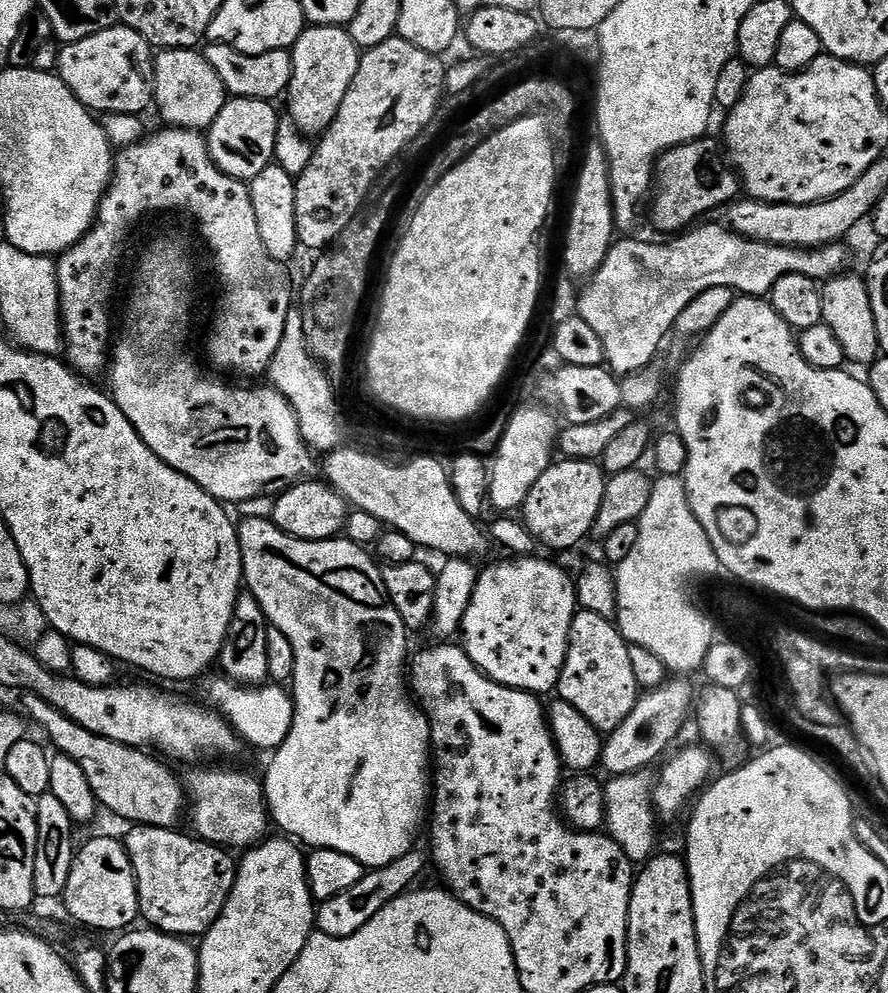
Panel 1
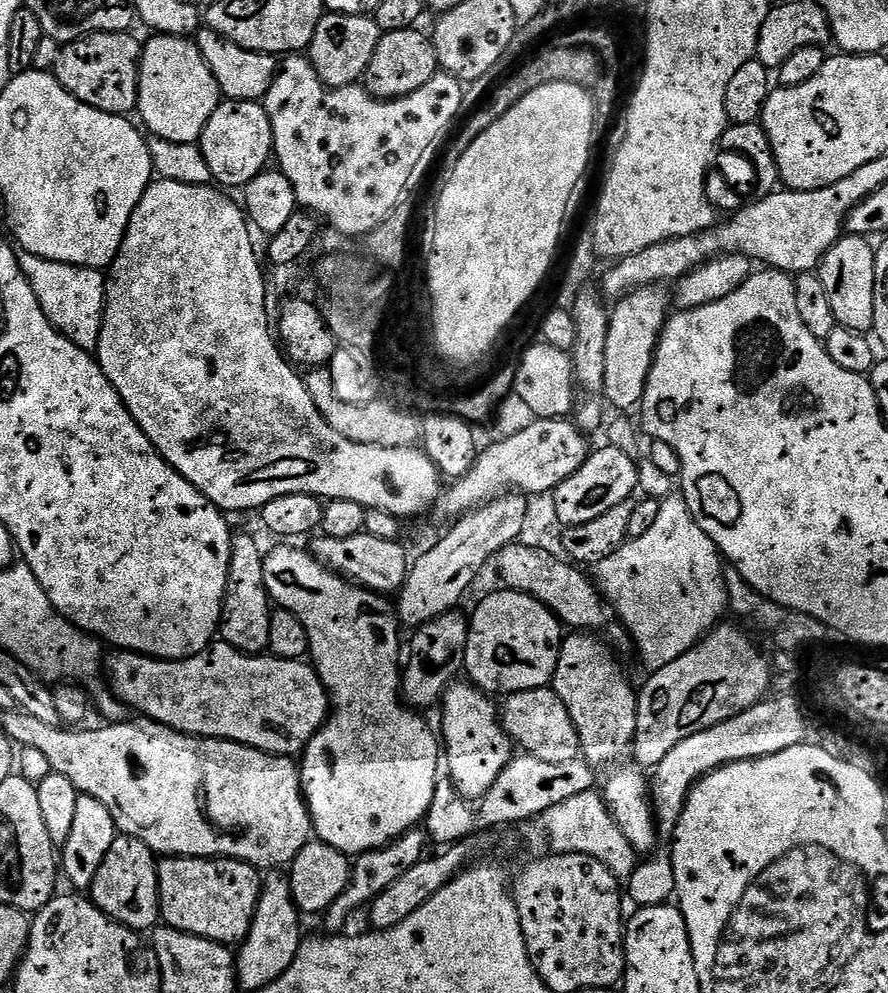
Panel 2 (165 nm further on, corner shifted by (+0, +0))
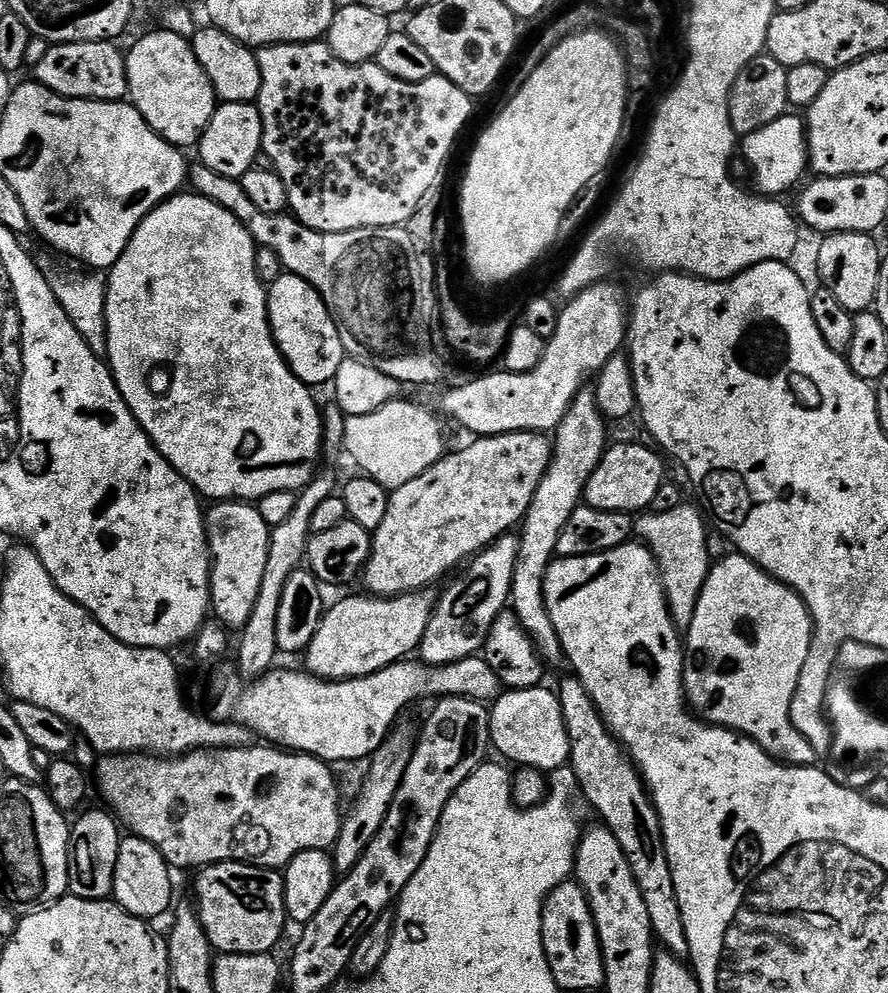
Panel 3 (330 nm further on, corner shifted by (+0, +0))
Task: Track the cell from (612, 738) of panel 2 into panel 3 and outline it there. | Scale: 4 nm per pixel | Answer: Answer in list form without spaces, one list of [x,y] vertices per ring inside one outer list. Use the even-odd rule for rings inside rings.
[[[575,678],[564,680],[558,687],[562,718],[566,722],[566,734],[570,738],[570,767],[576,775],[579,791],[584,792],[588,804],[601,816],[603,827],[608,828],[618,838],[618,846],[622,846],[622,854],[626,854],[626,862],[630,866],[630,874],[634,874],[634,882],[638,882],[638,890],[642,890],[642,902],[646,902],[646,914],[650,914],[652,935],[663,951],[681,958],[688,956],[690,942],[686,938],[686,922],[682,922],[682,906],[678,906],[678,890],[674,886],[674,874],[670,874],[670,858],[666,858],[666,838],[662,834],[660,819],[648,795],[644,781],[635,764],[628,759],[620,742],[612,737],[612,732],[604,724],[600,711],[594,706],[590,694]]]

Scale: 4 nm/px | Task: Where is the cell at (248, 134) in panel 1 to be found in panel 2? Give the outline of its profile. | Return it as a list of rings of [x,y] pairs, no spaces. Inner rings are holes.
[[[254,100],[221,102],[210,122],[206,122],[206,130],[200,135],[198,143],[206,158],[206,166],[210,166],[212,171],[213,181],[228,190],[243,189],[259,172],[269,167],[274,156],[270,118],[263,103]]]

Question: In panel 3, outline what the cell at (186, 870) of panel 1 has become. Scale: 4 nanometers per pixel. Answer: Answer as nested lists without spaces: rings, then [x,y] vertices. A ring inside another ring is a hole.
[[[224,860],[220,864],[210,864],[199,869],[197,876],[200,877],[196,880],[196,900],[194,899],[194,907],[200,915],[200,921],[206,930],[206,938],[212,943],[213,949],[220,954],[229,952],[230,954],[250,954],[251,956],[257,956],[263,952],[271,953],[273,951],[272,947],[284,936],[284,924],[287,925],[289,923],[286,902],[284,901],[283,875],[274,868],[259,868],[253,864],[243,864],[241,860]]]

